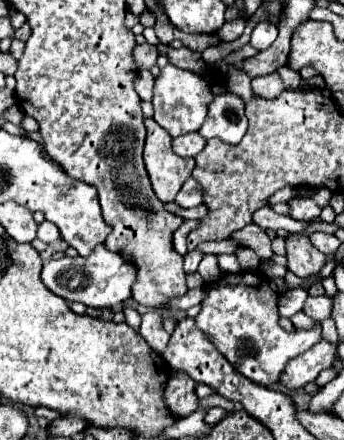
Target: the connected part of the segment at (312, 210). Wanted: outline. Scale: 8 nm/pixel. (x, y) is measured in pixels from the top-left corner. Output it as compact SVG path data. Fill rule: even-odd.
M292 198L288 206L290 206L288 216L294 220L312 220L320 216L320 210L322 210L312 198Z

